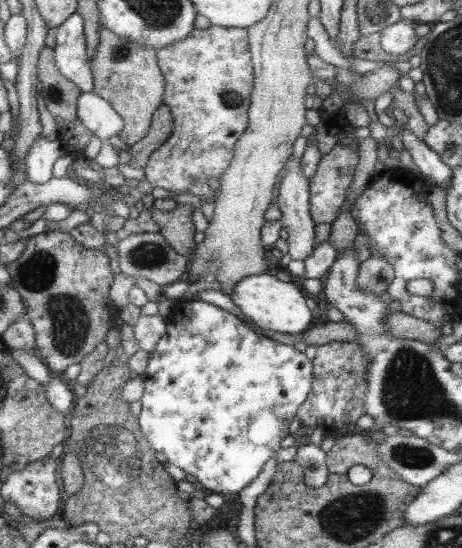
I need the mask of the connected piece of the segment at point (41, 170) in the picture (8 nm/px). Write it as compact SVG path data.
M39 133L39 136L32 142L24 160L23 166L28 182L44 184L51 177L55 160L62 157L63 152L57 141L48 142Z

